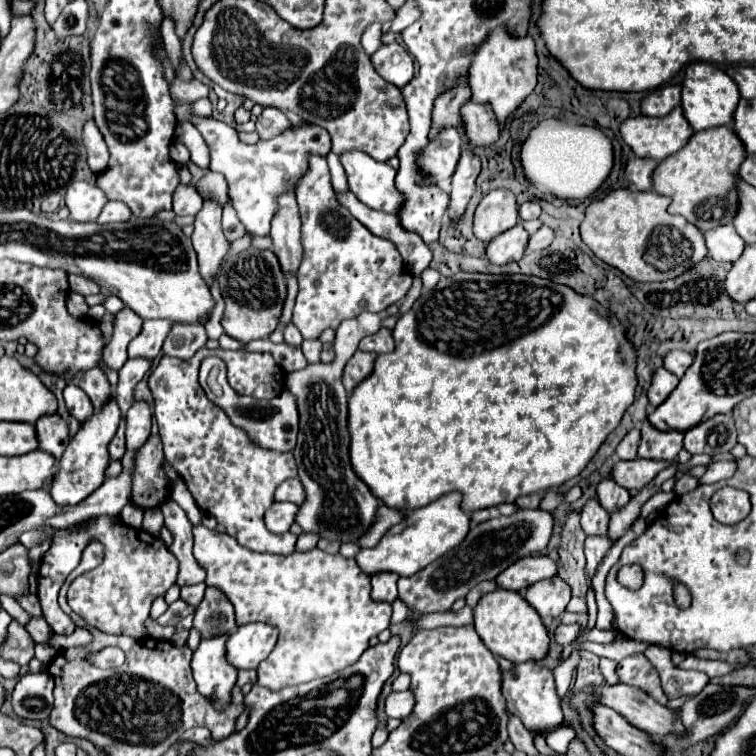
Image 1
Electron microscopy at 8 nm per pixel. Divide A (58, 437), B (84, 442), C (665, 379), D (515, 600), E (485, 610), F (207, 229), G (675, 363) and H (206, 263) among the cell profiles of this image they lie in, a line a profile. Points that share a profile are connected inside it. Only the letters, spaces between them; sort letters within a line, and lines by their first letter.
A
B
C
D E
F H
G

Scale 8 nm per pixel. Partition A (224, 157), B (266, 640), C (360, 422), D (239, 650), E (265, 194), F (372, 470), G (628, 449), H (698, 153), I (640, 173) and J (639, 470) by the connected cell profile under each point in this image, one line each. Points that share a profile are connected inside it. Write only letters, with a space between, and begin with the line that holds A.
A E
B D
C F
G
H
I
J

